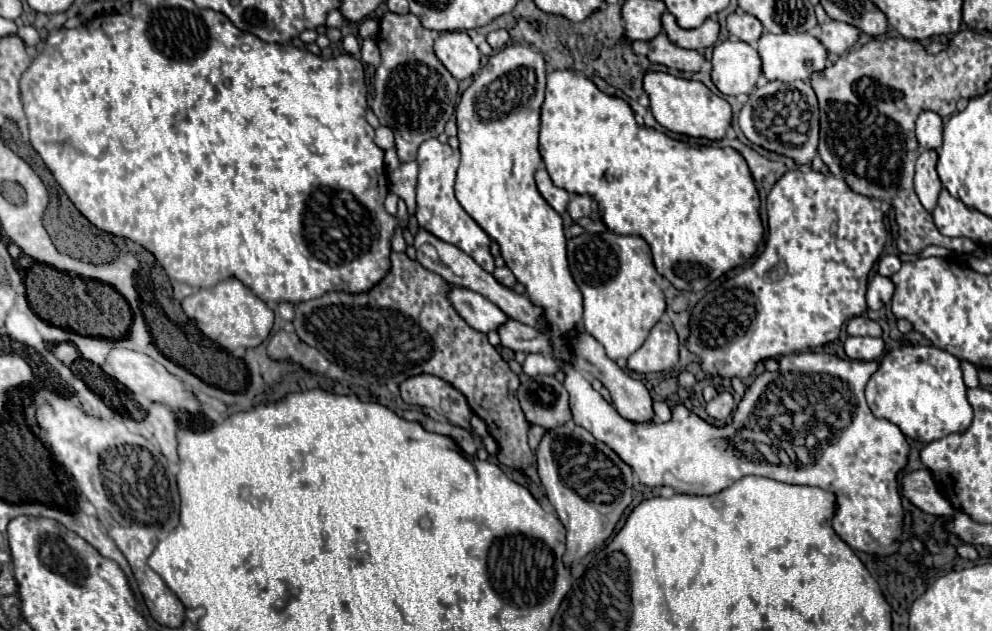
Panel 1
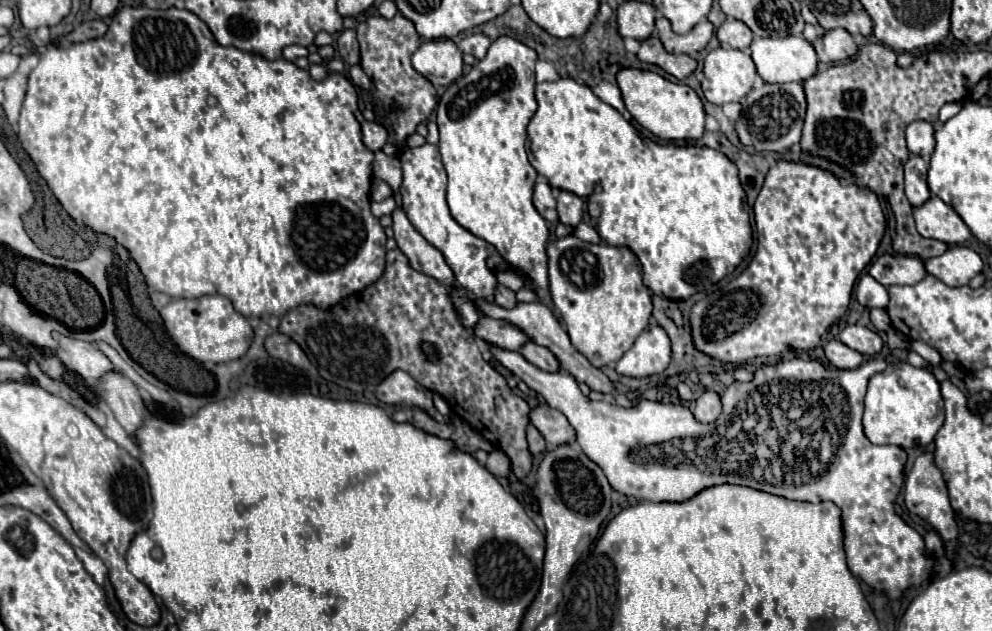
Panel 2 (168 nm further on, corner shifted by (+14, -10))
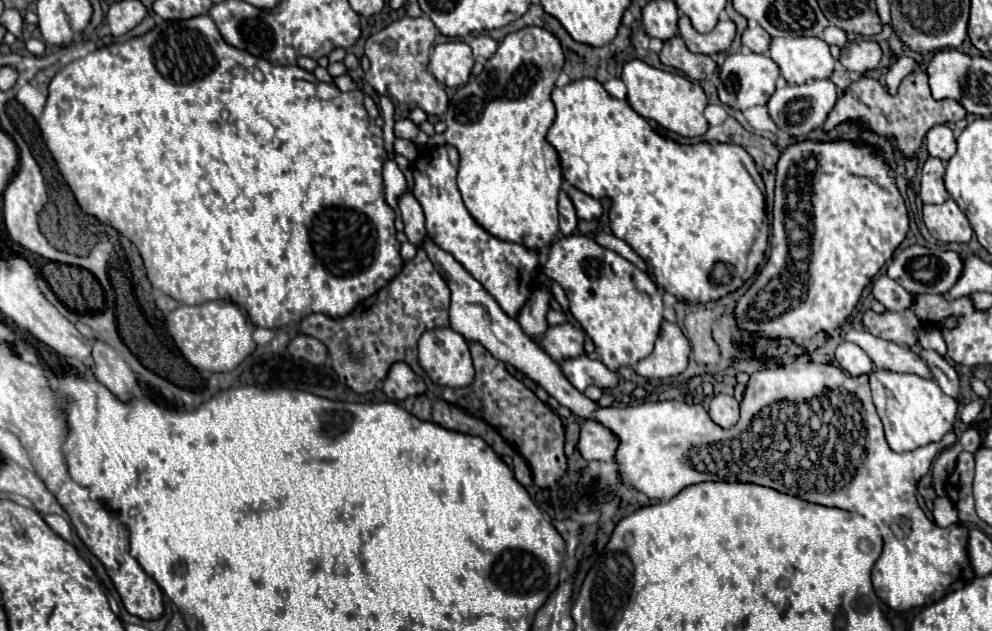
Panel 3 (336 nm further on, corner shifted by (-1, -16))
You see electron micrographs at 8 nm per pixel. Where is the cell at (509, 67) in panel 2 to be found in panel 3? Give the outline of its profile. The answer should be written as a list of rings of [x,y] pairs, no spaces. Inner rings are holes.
[[[528,26],[524,30],[508,34],[500,42],[498,50],[484,62],[484,70],[476,78],[472,78],[466,86],[458,88],[456,94],[452,96],[452,100],[448,104],[448,110],[446,110],[446,126],[448,126],[448,130],[443,134],[434,134],[429,137],[427,142],[430,148],[435,148],[439,144],[452,144],[452,146],[458,148],[458,152],[460,152],[458,190],[462,194],[462,200],[464,200],[468,212],[474,216],[474,220],[484,230],[488,230],[492,236],[496,236],[500,240],[508,240],[508,242],[520,242],[520,244],[526,244],[528,248],[546,248],[546,246],[550,246],[556,240],[556,234],[558,234],[558,192],[560,192],[560,186],[562,186],[562,166],[560,166],[560,158],[558,158],[556,148],[552,144],[548,144],[548,140],[546,140],[546,132],[548,132],[548,128],[552,126],[552,122],[556,118],[556,110],[554,110],[554,104],[550,100],[550,92],[554,88],[554,82],[556,82],[562,66],[564,66],[564,50],[562,50],[562,44],[560,44],[560,40],[558,40],[558,36],[554,32],[538,28],[538,26]],[[526,34],[534,36],[532,50],[524,48],[524,36]]]

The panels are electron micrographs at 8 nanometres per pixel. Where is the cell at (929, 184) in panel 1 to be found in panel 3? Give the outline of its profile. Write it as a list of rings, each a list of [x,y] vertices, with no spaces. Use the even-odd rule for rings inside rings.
[[[928,158],[920,172],[920,198],[924,204],[942,204],[950,198],[944,188],[944,162],[938,158]]]

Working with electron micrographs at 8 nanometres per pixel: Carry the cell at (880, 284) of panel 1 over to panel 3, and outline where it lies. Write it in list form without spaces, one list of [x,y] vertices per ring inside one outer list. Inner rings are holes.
[[[886,274],[876,278],[876,282],[872,286],[872,294],[874,294],[874,298],[878,302],[884,304],[886,310],[900,312],[900,310],[904,310],[904,308],[908,308],[912,304],[912,294],[906,292],[896,280],[888,278]]]

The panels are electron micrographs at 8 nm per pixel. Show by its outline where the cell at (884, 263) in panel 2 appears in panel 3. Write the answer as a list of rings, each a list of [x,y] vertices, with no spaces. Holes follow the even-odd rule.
[[[912,244],[892,258],[886,272],[890,272],[888,276],[896,280],[900,286],[904,286],[910,294],[944,294],[958,282],[962,270],[964,270],[964,262],[958,252],[942,250],[938,246]]]

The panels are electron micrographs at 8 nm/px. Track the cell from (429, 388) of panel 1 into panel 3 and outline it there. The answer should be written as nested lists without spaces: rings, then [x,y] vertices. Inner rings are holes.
[[[396,362],[390,366],[386,378],[384,378],[384,394],[390,400],[404,400],[408,396],[420,396],[426,394],[426,384],[420,376],[412,372],[412,368],[404,362]]]

